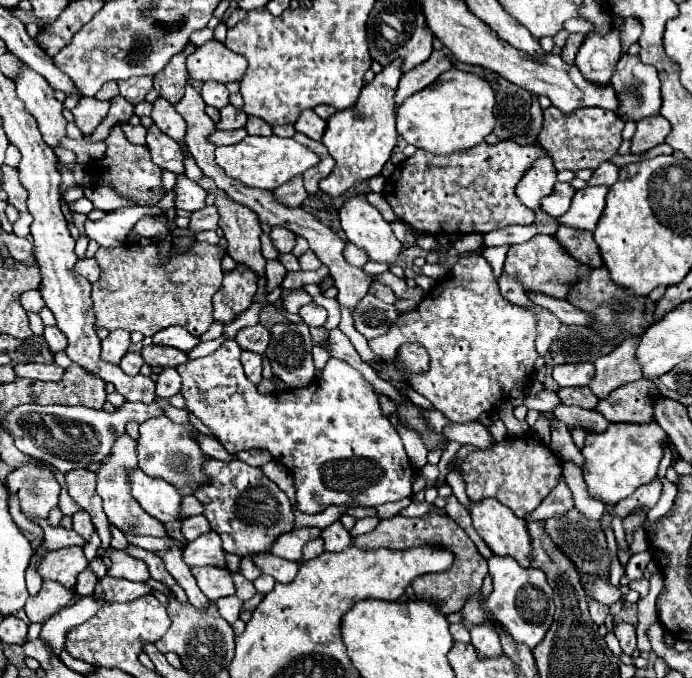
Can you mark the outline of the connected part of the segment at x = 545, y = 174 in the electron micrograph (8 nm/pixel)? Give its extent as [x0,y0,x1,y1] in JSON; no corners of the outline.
[515,157,557,209]

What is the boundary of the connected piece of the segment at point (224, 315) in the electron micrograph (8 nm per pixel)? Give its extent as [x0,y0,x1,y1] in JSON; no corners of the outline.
[213,265,257,325]

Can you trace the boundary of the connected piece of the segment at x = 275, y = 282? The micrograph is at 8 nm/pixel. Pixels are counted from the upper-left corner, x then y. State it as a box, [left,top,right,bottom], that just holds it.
[265,260,286,294]

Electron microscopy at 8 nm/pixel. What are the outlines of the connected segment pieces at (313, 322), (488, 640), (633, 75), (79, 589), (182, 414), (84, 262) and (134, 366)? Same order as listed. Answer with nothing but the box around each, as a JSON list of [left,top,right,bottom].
[[299,303,327,327],[471,625,503,657],[611,55,661,121],[75,566,97,597],[157,399,189,423],[75,259,101,283],[119,351,143,375]]

